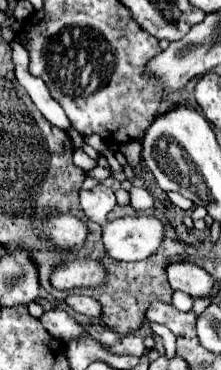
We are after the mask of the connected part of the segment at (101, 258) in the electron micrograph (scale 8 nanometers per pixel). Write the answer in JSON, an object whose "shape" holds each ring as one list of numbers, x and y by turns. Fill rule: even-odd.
{"shape":[[90,222,90,234,88,234,88,242,86,246,82,248,84,252,76,250,76,252,64,252,64,258,82,258,82,256,88,256,88,258,96,258,98,262,104,262,106,270,112,274,112,278,108,278,108,282,104,282,104,286,96,286,96,288,88,288,88,290,74,290,78,294,86,294,94,300,100,302,102,306,102,322,118,332,118,334,132,334,136,332,142,324,144,324,144,314,148,310,148,306,154,302,154,300,162,300,162,302,170,302,170,294,172,294,172,288,168,286,168,278,166,278,166,266,168,266,168,260,174,256,174,254,180,254,180,252,186,252,186,250,192,250,188,246,182,246,182,243,178,242,175,229,170,223,165,224,165,238,163,239,160,250,156,254,152,254,152,258,146,258,146,260,140,260,140,262,124,262,118,260,112,260,104,246,102,246,102,228,94,222]]}

